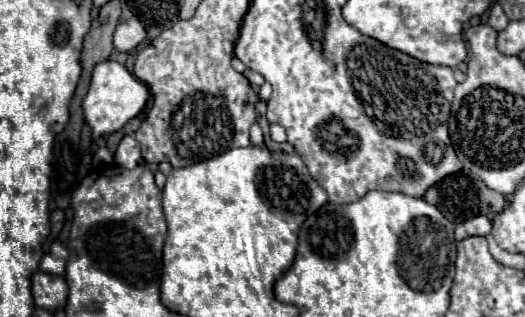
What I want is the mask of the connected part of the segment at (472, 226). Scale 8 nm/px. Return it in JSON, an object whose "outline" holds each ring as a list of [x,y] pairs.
{"outline":[[[485,215],[467,219],[455,227],[455,239],[457,241],[471,237],[471,235],[489,235],[489,233],[491,233],[491,221]]]}

